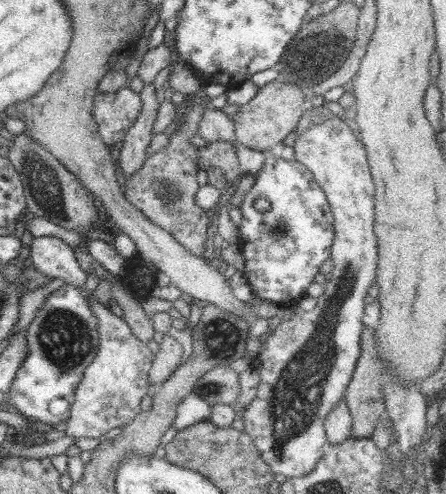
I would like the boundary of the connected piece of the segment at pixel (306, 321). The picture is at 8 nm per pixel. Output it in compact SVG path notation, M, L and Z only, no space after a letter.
M333 116L325 122L310 126L293 142L295 159L307 167L321 187L332 210L334 219L334 241L330 248L333 270L329 281L323 286L325 292L317 298L317 306L310 311L301 310L289 318L281 318L275 331L262 344L262 352L252 362L259 372L259 386L254 399L243 413L244 431L253 439L265 464L272 472L289 478L304 477L312 472L316 464L327 453L325 417L344 398L347 385L351 382L360 355L360 336L364 329L361 322L365 310L367 292L376 282L378 267L378 242L374 234L375 186L372 180L364 144L353 135L344 119Z

